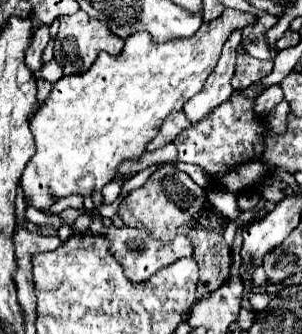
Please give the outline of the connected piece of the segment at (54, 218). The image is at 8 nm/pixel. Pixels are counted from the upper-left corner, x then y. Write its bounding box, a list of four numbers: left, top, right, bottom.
[25,207,61,228]

